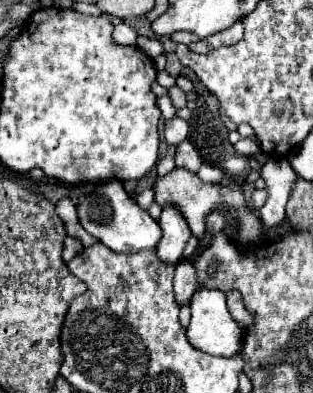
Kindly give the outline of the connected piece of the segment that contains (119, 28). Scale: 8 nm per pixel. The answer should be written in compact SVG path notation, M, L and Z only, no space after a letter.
M118 23L116 27L114 27L114 41L116 43L120 43L120 45L136 45L136 39L138 39L138 33L136 33L136 29L132 29L128 23Z

